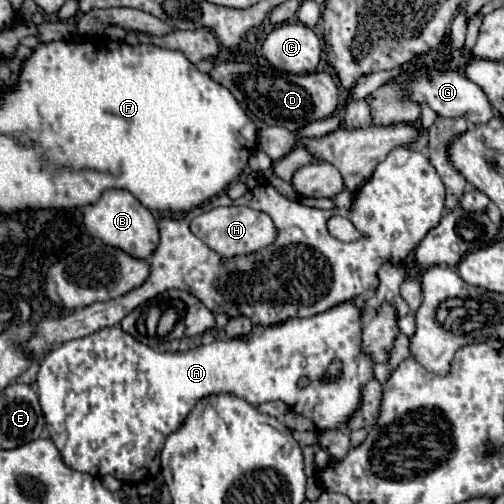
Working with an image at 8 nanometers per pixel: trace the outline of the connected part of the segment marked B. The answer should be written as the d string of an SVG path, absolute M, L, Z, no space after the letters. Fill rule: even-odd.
M107 190L99 202L91 204L85 208L83 212L83 222L85 222L85 230L87 234L99 238L103 244L119 248L123 252L127 252L133 258L139 260L147 260L153 256L153 252L157 250L159 244L159 232L157 232L157 220L153 218L153 214L143 208L143 204L139 204L139 200L127 192L127 190Z

